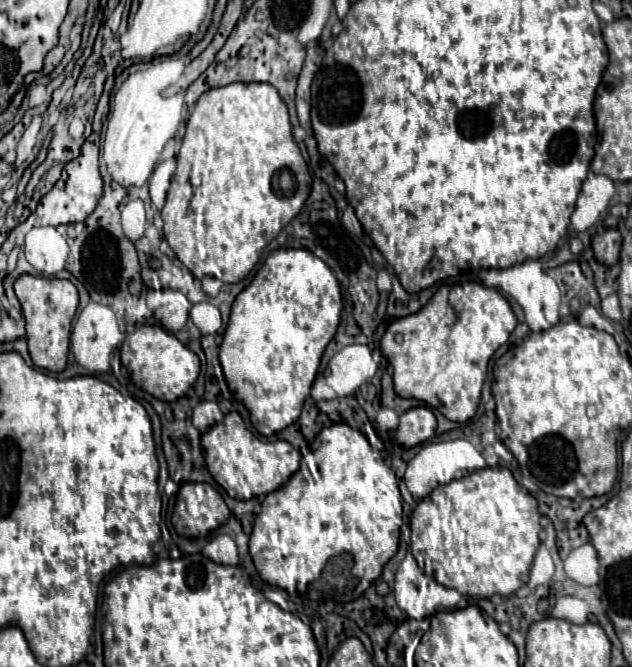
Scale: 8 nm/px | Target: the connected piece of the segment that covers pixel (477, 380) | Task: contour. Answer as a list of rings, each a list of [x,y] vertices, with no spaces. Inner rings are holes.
[[[474,281],[442,285],[418,313],[392,321],[380,341],[380,351],[394,369],[396,395],[424,401],[450,421],[472,419],[488,361],[514,327],[516,315],[498,289]]]

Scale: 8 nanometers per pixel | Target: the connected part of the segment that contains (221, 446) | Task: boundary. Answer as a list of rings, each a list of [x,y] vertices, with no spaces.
[[[230,411],[222,423],[210,427],[202,435],[202,449],[206,465],[214,481],[226,489],[226,493],[237,500],[249,500],[258,495],[268,495],[284,485],[300,467],[300,451],[288,441],[262,441],[254,437],[242,417]]]

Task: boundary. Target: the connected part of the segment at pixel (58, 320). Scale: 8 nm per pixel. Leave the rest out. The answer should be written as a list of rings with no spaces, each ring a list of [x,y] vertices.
[[[20,275],[14,283],[16,297],[26,317],[26,341],[30,359],[36,367],[48,371],[64,371],[68,363],[68,345],[72,319],[78,309],[78,289],[68,279],[42,279],[34,275]]]

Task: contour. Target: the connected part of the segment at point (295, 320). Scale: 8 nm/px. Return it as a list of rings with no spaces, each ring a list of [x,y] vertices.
[[[308,249],[272,251],[252,283],[234,299],[220,363],[230,391],[248,407],[260,435],[270,437],[300,417],[324,349],[336,335],[340,311],[342,295],[334,273]]]

